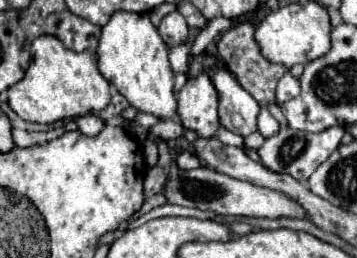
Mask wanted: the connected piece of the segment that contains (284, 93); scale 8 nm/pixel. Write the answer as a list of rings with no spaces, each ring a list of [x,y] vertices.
[[[286,71],[276,87],[276,103],[282,105],[282,103],[290,101],[292,97],[296,97],[298,93],[300,93],[300,81],[294,79],[290,71]]]

